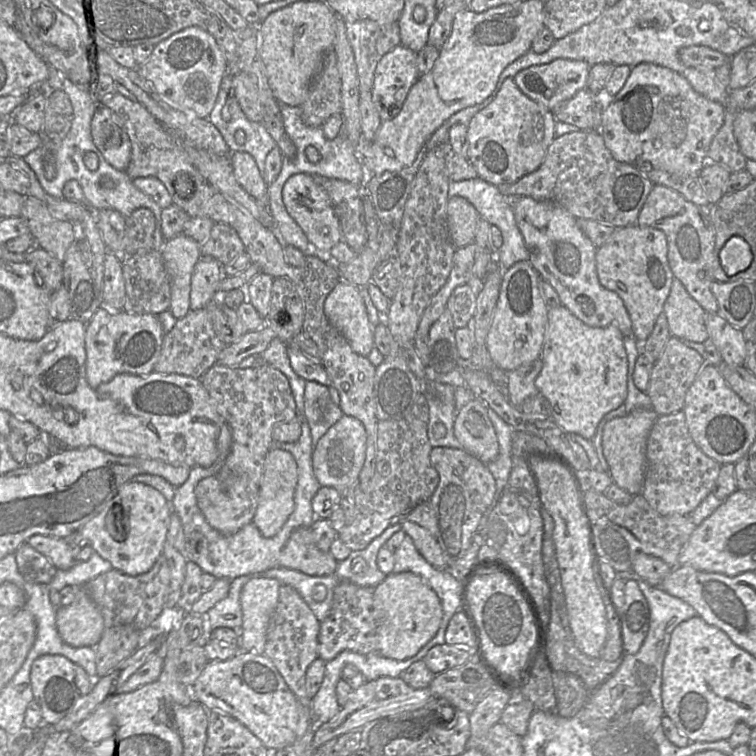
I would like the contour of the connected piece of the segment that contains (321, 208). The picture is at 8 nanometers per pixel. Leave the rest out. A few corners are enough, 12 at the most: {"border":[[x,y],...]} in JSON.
{"border":[[313,175],[283,186],[288,214],[310,248],[329,253],[343,240],[330,197]]}

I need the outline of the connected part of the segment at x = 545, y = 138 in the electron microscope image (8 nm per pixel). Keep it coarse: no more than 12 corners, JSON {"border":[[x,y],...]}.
{"border":[[507,78],[467,125],[478,176],[509,185],[542,164],[553,112]]}

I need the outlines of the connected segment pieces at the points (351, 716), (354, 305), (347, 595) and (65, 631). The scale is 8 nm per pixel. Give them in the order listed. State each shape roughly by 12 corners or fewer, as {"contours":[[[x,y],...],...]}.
{"contours":[[[400,677],[365,681],[329,722],[312,745],[367,723],[415,711],[436,697]],[[340,281],[324,302],[357,354],[374,347],[360,288]],[[335,587],[318,658],[376,652],[374,588]],[[83,587],[57,610],[67,644],[95,648],[105,629]]]}

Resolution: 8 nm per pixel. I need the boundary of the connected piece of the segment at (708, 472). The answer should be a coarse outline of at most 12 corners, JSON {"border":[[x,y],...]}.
{"border":[[683,411],[659,416],[641,494],[690,515],[721,464],[691,438]]}

